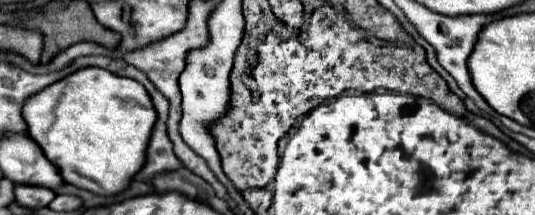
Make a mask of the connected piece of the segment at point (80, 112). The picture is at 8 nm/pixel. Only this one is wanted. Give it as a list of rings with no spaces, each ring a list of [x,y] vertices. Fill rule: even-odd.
[[[90,66],[80,68],[56,84],[32,94],[32,98],[24,102],[24,122],[28,122],[28,136],[36,140],[46,158],[60,168],[64,182],[86,188],[100,196],[110,196],[122,192],[130,178],[142,168],[156,114],[150,96],[140,82],[116,76],[104,68]]]

